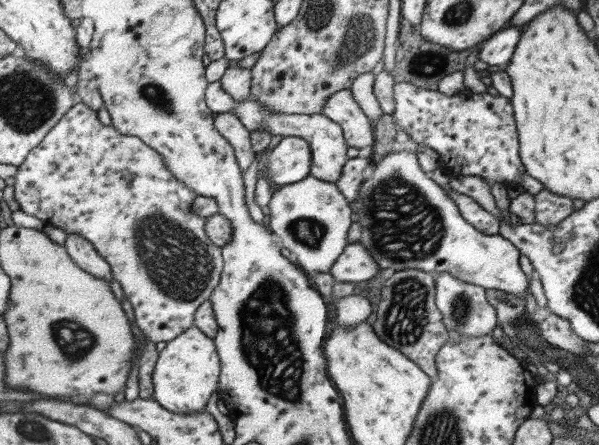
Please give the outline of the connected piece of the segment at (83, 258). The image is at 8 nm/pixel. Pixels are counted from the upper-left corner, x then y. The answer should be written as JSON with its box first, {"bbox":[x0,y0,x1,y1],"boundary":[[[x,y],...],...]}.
{"bbox":[63,234,111,283],"boundary":[[[66,234],[63,244],[74,264],[90,276],[109,283],[111,270],[108,263],[94,250],[94,247],[79,234]]]}

